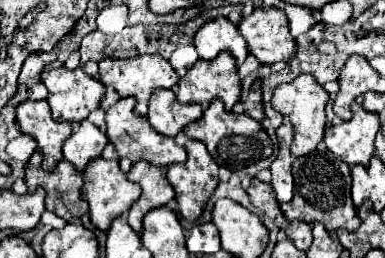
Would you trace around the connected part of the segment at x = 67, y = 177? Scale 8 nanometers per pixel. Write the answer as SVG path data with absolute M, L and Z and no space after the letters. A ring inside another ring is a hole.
M34 152L26 164L26 184L28 184L28 192L34 192L36 188L44 188L46 190L46 210L54 212L56 216L68 222L88 212L88 204L82 200L82 172L74 170L72 164L68 162L60 162L54 170L46 172L42 170L42 152Z

